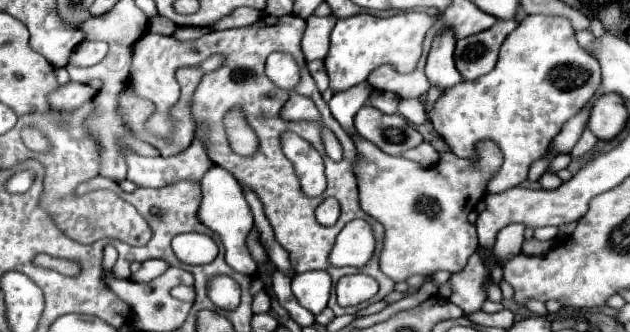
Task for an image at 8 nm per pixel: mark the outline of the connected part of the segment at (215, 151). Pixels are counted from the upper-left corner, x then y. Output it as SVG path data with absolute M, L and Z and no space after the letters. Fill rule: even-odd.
M265 16L265 20L253 24L253 26L245 26L245 28L233 28L233 30L223 30L223 32L209 32L197 40L191 42L181 42L173 36L161 36L161 34L153 34L147 32L145 36L139 38L139 42L133 46L133 58L131 58L131 70L129 70L129 82L135 90L137 96L147 98L151 102L157 102L157 98L179 98L179 84L175 80L175 70L181 66L195 66L197 60L203 62L205 58L209 58L211 54L225 54L225 60L219 70L203 76L201 84L197 86L195 94L193 94L193 104L191 104L191 116L193 116L193 124L195 124L195 138L199 138L199 126L205 126L205 134L203 134L203 146L207 150L207 154L211 156L213 164L227 168L233 176L237 176L237 180L241 184L251 186L259 200L265 206L265 216L269 218L273 232L275 232L275 240L289 252L291 264L297 272L311 272L311 270L325 270L331 274L332 291L329 299L329 308L341 316L341 314L355 314L357 310L379 302L383 296L387 296L393 290L393 280L389 276L385 276L379 270L377 260L373 264L367 264L365 268L331 268L329 264L329 252L335 244L337 234L341 232L341 228L351 222L353 218L363 218L367 220L373 230L375 230L375 238L379 242L379 252L383 246L383 226L371 218L369 214L365 214L359 208L359 200L357 200L357 182L355 182L355 174L353 174L353 158L355 158L355 146L353 140L349 138L349 134L339 126L339 122L333 118L333 114L329 112L327 102L321 98L313 78L307 68L307 62L301 50L301 38L303 38L303 18L299 16L281 16L281 18L273 18L273 16ZM271 52L289 52L295 56L295 61L300 68L301 82L297 86L297 92L301 96L307 96L315 102L317 110L321 112L321 120L323 124L337 136L337 140L343 146L343 160L341 162L333 162L323 148L323 138L321 138L321 126L317 122L285 122L281 118L281 106L285 106L285 102L289 100L289 94L281 88L277 88L273 82L267 80L265 76L265 58ZM233 108L241 108L245 114L247 124L255 130L257 138L259 138L259 146L257 152L253 156L239 156L231 150L227 134L225 134L225 126L223 126L223 118L229 110ZM283 132L297 132L301 138L309 140L323 156L325 160L325 178L327 178L327 188L323 190L323 194L319 194L317 198L307 198L301 190L301 186L297 186L295 176L291 176L291 166L287 166L287 158L281 150L281 142L279 136ZM325 198L337 198L341 204L341 216L337 220L335 226L321 226L315 220L315 208L325 200ZM349 274L369 274L375 276L379 282L379 294L375 298L371 298L365 304L359 306L351 306L351 308L341 308L337 303L335 287L342 276Z

